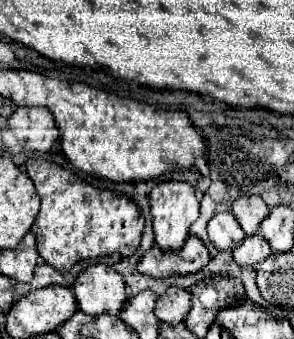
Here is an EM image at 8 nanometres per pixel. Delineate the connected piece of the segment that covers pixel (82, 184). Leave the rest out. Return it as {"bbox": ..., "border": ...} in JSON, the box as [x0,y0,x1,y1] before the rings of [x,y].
{"bbox":[26,156,144,270],"border":[[[40,156],[28,158],[26,172],[42,200],[32,232],[36,236],[38,254],[46,264],[56,270],[70,270],[78,260],[106,256],[112,252],[132,256],[136,252],[144,230],[144,218],[128,196],[96,188],[80,176],[74,176],[74,172]]]}

